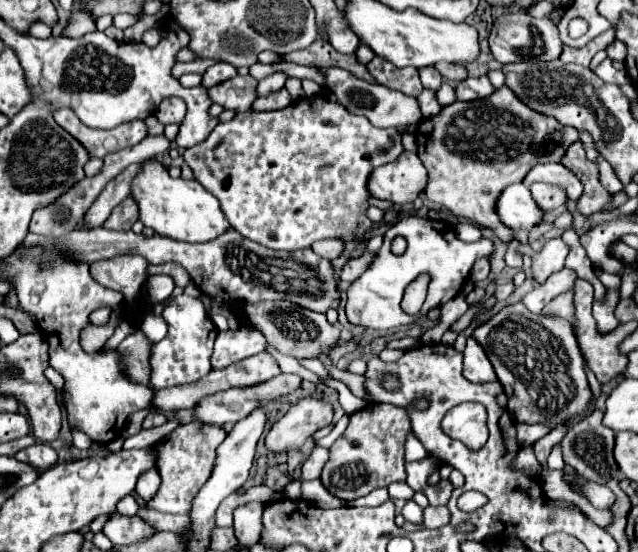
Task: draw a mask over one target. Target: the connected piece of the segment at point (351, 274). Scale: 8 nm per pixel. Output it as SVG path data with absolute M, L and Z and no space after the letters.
M366 252L364 256L360 256L360 258L350 258L348 262L346 262L346 266L342 268L342 274L340 274L340 280L342 282L354 282L354 280L358 280L368 268L370 268L370 264L374 262L374 252Z

